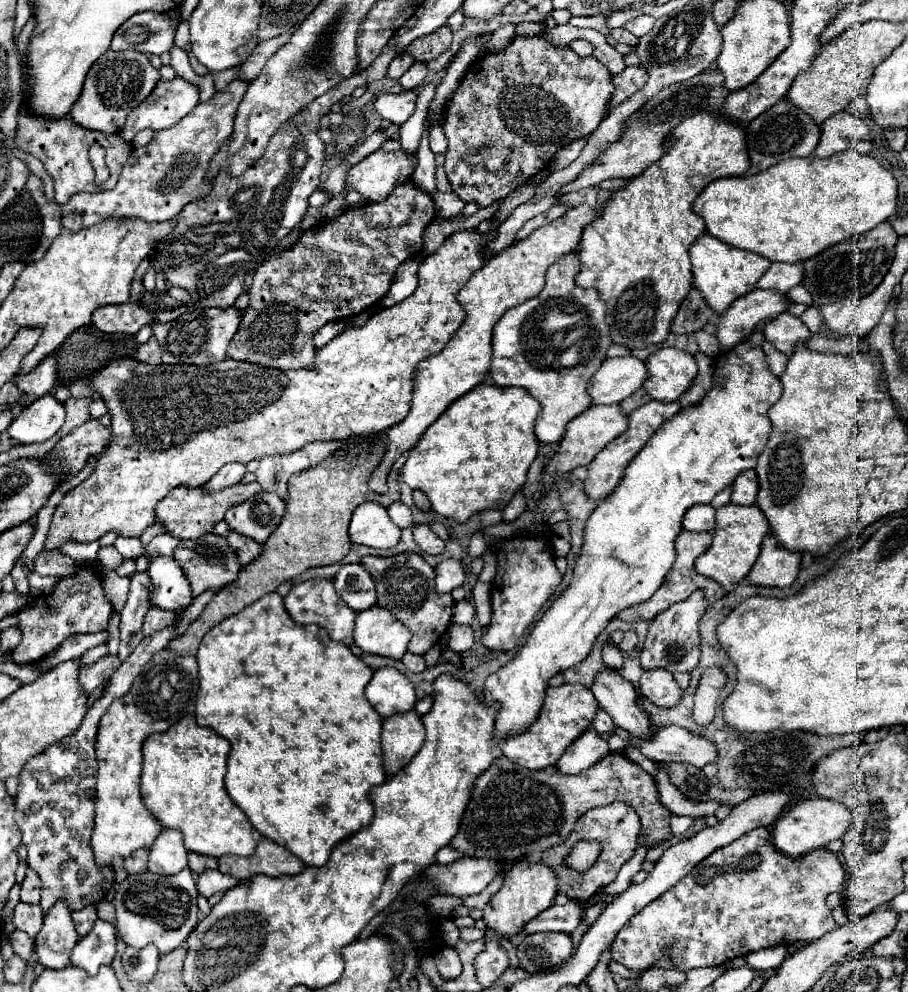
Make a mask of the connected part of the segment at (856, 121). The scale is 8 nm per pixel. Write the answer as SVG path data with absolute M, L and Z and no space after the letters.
M843 110L821 124L821 140L815 148L815 156L827 158L847 148L869 154L871 138L869 138L867 124L855 114Z

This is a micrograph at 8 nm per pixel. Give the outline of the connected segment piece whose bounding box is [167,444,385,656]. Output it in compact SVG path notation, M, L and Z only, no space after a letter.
M375 444L369 458L353 464L343 462L343 452L337 452L315 468L293 474L289 480L289 496L285 500L283 520L277 524L271 538L263 544L263 552L257 556L257 560L253 560L239 572L239 578L233 584L223 586L213 596L213 600L205 606L201 616L185 630L185 634L175 636L167 644L167 650L177 656L195 656L199 640L205 636L205 632L209 632L227 616L233 616L261 596L275 592L279 584L303 574L307 568L335 564L343 556L347 556L351 548L351 540L347 534L351 514L359 504L369 500L367 494L371 494L371 490L367 488L367 480L375 470L375 464L379 464L383 452L383 444Z

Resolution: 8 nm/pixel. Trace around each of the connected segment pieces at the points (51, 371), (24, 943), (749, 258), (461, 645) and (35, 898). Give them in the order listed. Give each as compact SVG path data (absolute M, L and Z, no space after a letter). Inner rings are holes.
M49 354L47 358L43 358L41 364L37 364L27 374L19 374L19 376L15 374L13 382L19 386L19 390L23 390L27 394L27 400L23 404L29 404L37 396L49 394L53 390L55 382L57 382L57 360L55 360L55 354Z
M15 930L11 934L11 942L13 942L15 954L19 954L23 960L29 960L31 958L31 954L33 954L33 938L31 936L27 936L21 930Z
M705 232L697 238L697 242L691 246L689 254L691 254L691 262L693 262L693 286L699 288L699 292L705 296L707 304L719 314L725 312L739 296L751 292L755 288L753 284L757 284L757 280L771 266L771 260L767 260L755 252L749 252L749 250L727 246L725 242L717 240L709 232Z
M451 624L447 634L449 634L449 642L447 644L457 654L469 650L473 646L473 642L475 642L473 640L473 628L467 626L467 624Z
M27 868L27 876L21 884L21 902L39 904L39 898L41 898L41 880L35 870Z

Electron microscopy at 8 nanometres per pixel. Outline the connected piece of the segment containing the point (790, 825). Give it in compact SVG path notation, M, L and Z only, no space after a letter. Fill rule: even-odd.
M809 798L797 804L791 804L773 824L773 844L787 856L803 856L811 850L825 848L831 840L839 840L843 832L851 826L851 812L843 808L843 804L827 798Z

